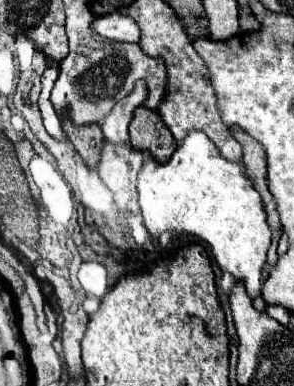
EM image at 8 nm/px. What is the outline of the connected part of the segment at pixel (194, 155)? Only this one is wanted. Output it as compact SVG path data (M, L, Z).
M192 131L168 163L160 165L146 155L138 175L138 195L142 221L152 241L158 241L162 233L200 237L210 245L222 271L242 281L252 299L260 295L272 231L266 223L262 199L246 177L244 165L222 159L204 133Z

